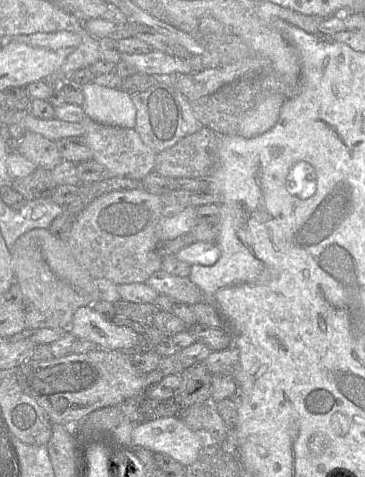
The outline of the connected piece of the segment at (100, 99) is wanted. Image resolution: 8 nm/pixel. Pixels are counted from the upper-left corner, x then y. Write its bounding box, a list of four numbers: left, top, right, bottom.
[82,81,136,128]

